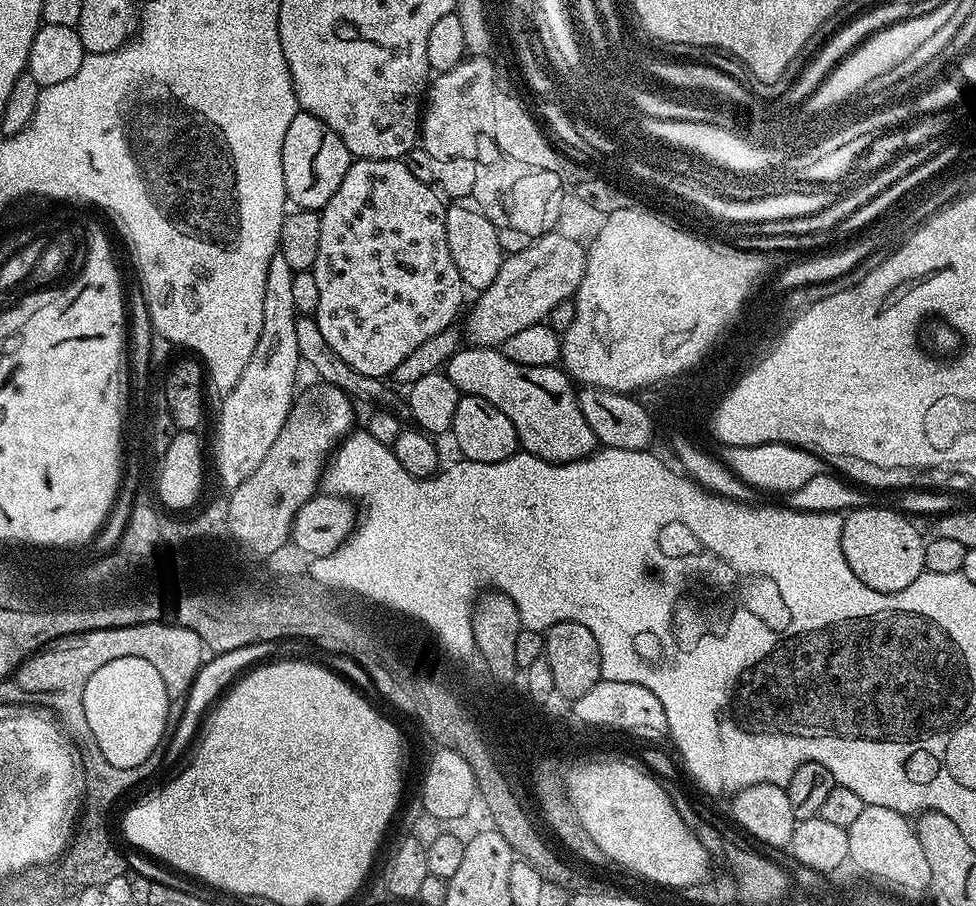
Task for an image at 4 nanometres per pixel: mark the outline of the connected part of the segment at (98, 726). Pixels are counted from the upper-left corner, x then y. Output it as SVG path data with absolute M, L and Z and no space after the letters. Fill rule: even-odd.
M142 657L117 658L91 675L84 694L86 720L112 767L136 767L150 757L166 729L168 694L158 670Z

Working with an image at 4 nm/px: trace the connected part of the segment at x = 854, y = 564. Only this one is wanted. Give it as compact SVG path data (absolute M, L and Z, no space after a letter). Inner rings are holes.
M867 506L854 508L844 516L844 525L842 526L842 554L846 556L846 562L850 570L854 572L863 584L875 592L897 592L910 582L914 582L924 573L924 546L925 537L920 537L920 532L911 524L913 522L905 513L897 510L895 507L874 508Z

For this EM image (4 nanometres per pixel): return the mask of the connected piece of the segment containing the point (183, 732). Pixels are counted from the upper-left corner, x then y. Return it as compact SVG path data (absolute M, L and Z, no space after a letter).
M283 639L275 643L242 646L238 650L230 650L229 652L213 655L211 659L205 663L204 667L200 669L199 674L196 675L195 682L192 684L191 690L186 694L188 701L183 708L180 724L177 726L177 732L174 734L173 740L169 742L167 759L169 761L178 759L179 756L187 750L188 743L190 743L191 740L193 743L193 741L197 739L198 729L201 727L206 713L217 703L221 693L223 693L237 677L247 673L249 669L259 665L261 662L305 659L306 652L304 652L303 647L305 648L305 645L301 643L299 639Z

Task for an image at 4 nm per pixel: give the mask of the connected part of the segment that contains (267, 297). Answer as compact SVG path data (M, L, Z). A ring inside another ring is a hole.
M277 250L266 270L266 294L262 294L262 334L258 346L230 391L223 393L220 417L216 420L216 472L228 490L242 486L270 451L270 446L292 410L298 396L296 371L302 368L298 354L298 337L294 322L298 315L294 306L294 278L296 273Z

